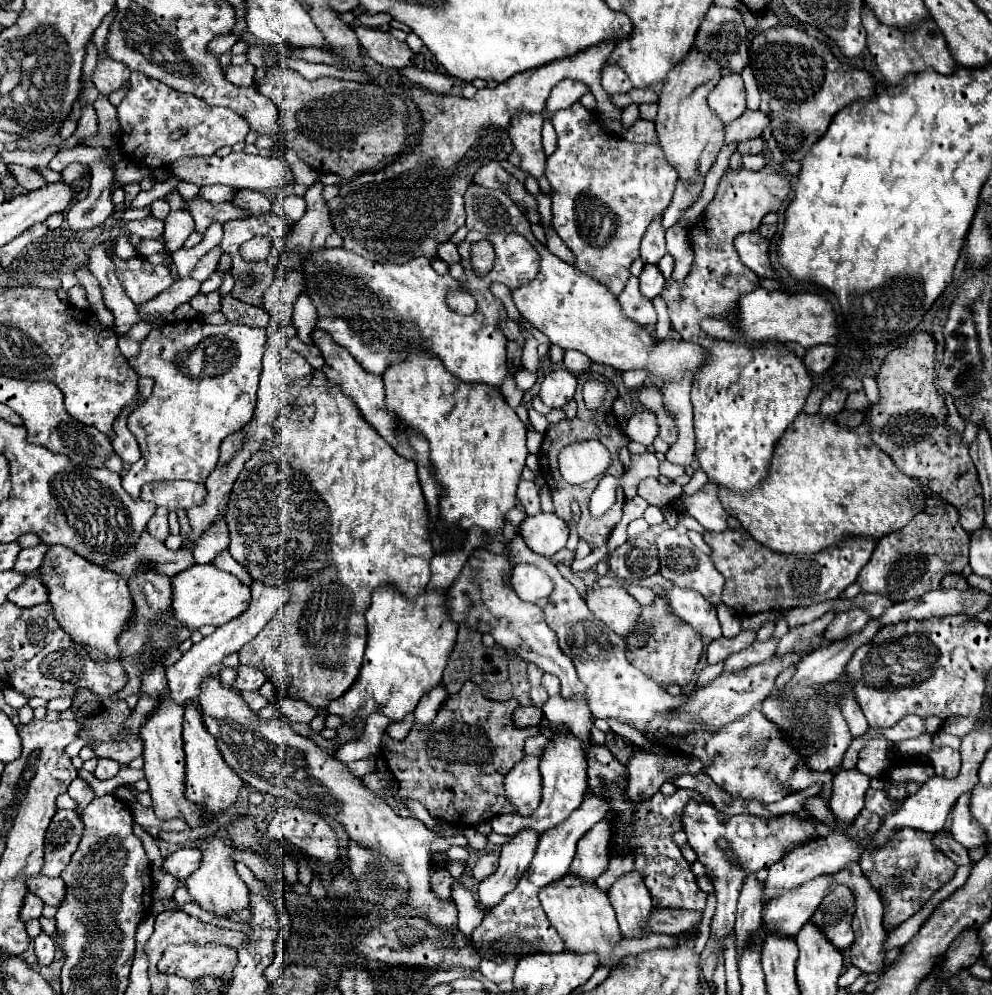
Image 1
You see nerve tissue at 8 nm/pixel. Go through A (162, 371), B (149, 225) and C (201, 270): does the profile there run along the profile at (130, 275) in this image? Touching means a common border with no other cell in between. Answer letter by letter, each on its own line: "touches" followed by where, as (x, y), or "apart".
A: touches (157, 294)
B: apart
C: apart

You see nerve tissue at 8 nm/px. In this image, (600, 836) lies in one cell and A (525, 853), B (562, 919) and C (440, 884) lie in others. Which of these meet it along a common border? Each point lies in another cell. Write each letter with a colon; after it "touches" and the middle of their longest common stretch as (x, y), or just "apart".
A: apart
B: touches (581, 878)
C: apart

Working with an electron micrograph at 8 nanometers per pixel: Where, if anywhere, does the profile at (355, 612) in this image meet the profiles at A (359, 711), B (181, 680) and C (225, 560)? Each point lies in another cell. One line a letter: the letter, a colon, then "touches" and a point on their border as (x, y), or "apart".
A: touches (366, 632)
B: touches (275, 611)
C: touches (240, 564)

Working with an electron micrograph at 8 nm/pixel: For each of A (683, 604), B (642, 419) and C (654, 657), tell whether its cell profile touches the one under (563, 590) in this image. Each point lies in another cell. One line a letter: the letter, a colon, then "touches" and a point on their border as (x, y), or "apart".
A: apart
B: apart
C: touches (639, 669)

